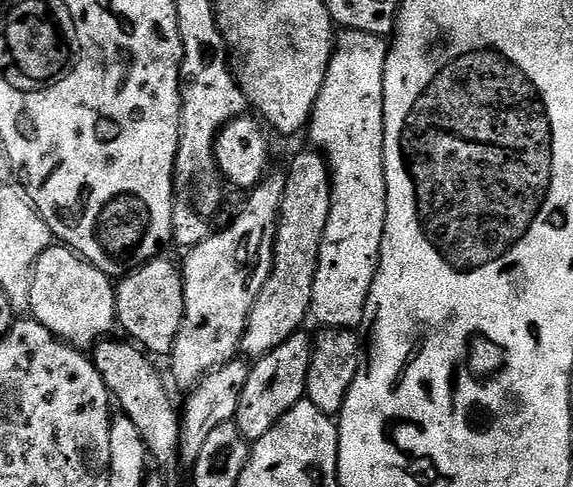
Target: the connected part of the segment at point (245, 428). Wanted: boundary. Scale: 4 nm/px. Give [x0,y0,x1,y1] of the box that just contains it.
[236,329,315,441]

